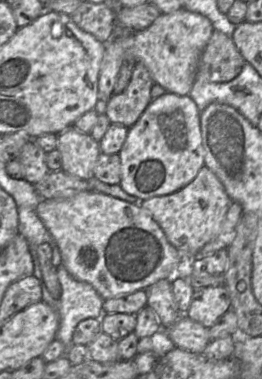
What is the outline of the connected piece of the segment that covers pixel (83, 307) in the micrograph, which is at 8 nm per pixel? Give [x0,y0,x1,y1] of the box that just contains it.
[31,254,104,348]

